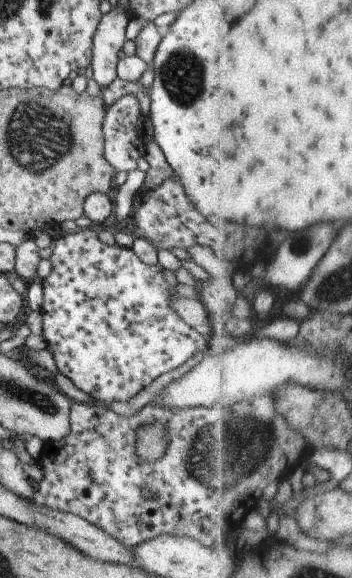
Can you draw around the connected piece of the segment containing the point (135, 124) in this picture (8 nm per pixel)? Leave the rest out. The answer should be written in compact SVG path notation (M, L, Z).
M126 95L114 101L107 108L103 120L105 159L117 170L129 173L137 168L138 160L145 154L145 124L139 100L134 95Z

